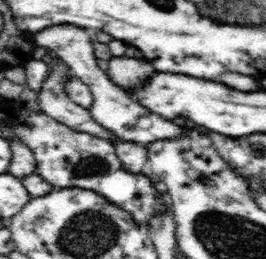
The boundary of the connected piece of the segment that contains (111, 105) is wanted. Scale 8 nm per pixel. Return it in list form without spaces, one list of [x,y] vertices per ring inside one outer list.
[[[64,24],[44,28],[42,31],[33,34],[31,40],[35,45],[49,48],[56,59],[61,60],[71,69],[72,76],[80,78],[89,87],[95,104],[91,104],[87,109],[89,109],[91,119],[101,125],[103,129],[111,131],[111,134],[119,137],[120,140],[145,145],[160,140],[174,141],[175,138],[181,138],[183,132],[185,132],[181,126],[173,124],[171,120],[159,118],[151,110],[145,110],[145,106],[141,106],[133,96],[129,96],[117,84],[111,82],[107,78],[106,72],[101,72],[101,62],[93,54],[92,37],[93,33],[85,32],[83,27]]]

